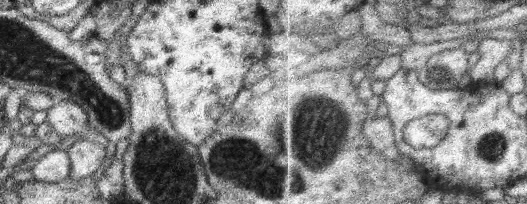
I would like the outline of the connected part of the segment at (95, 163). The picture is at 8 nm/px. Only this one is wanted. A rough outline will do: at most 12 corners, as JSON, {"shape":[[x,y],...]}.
{"shape":[[78,138],[67,149],[68,177],[93,175],[105,160],[104,146]]}

